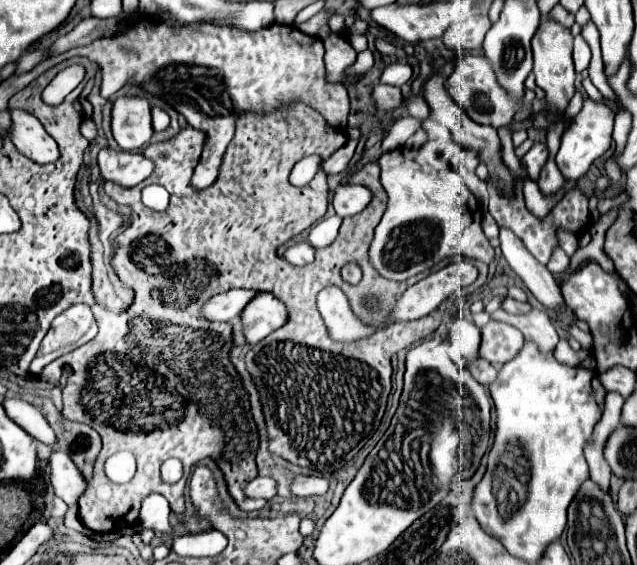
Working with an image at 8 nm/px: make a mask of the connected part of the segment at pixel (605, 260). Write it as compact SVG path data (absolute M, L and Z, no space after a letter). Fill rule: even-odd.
M616 209L608 211L606 215L600 217L600 221L596 225L590 227L590 233L592 233L592 241L586 245L586 247L578 247L576 253L572 255L572 261L570 261L570 273L576 271L586 259L594 259L604 271L612 273L614 271L614 263L612 259L604 253L604 233L606 229L610 227L610 223L616 219Z

